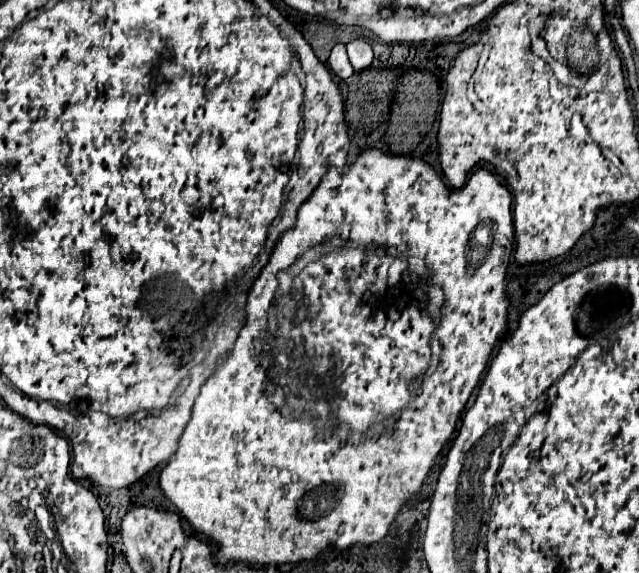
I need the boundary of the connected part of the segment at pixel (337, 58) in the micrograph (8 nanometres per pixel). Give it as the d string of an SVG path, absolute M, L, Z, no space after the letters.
M338 43L332 49L330 59L328 59L328 65L330 65L332 73L338 75L340 79L348 79L354 73L354 69L352 69L352 65L348 61L348 55L346 55L346 45L342 45L342 43Z

